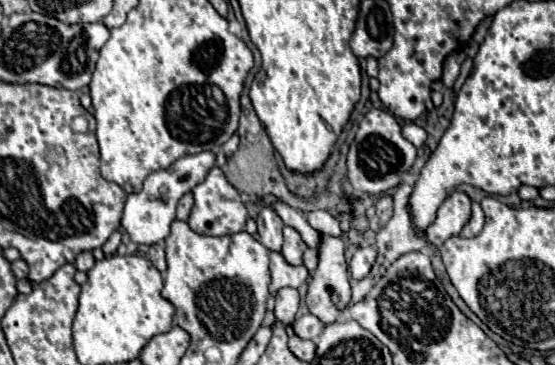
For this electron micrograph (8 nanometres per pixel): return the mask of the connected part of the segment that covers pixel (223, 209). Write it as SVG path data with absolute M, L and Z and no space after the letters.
M212 167L202 183L192 189L194 207L188 217L190 229L204 235L222 235L222 233L238 233L243 231L248 218L248 212L240 193L226 181L220 167Z

